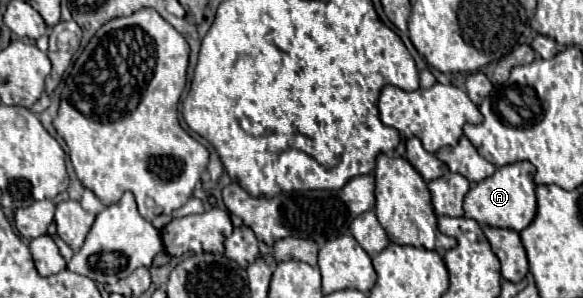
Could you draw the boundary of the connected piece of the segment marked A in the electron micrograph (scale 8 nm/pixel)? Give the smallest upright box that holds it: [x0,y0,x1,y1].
[465,161,537,231]

